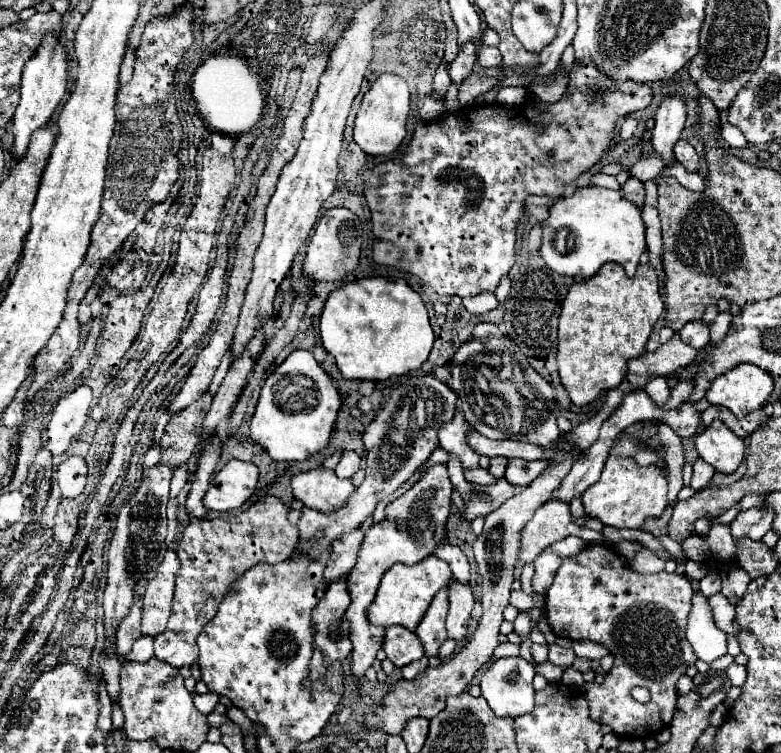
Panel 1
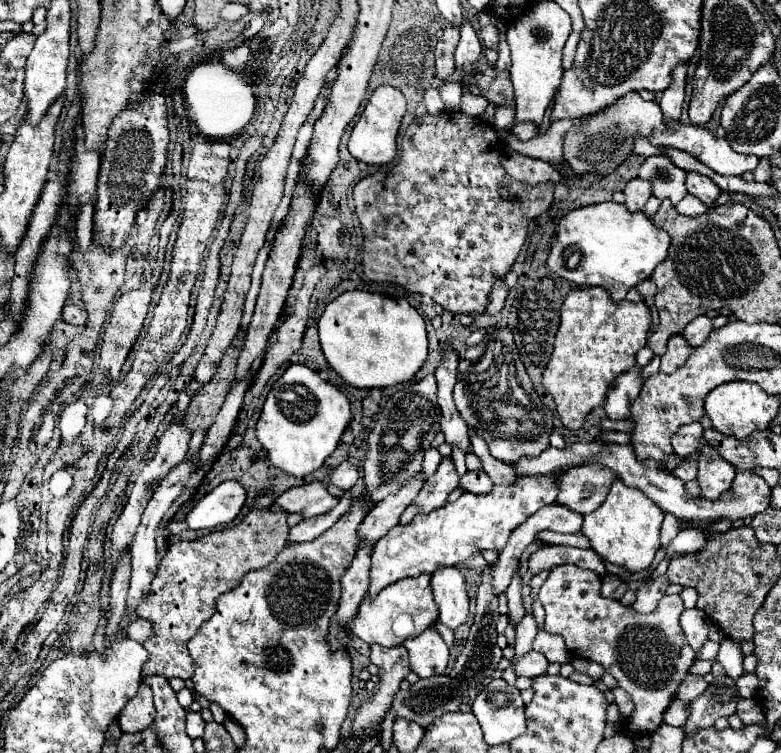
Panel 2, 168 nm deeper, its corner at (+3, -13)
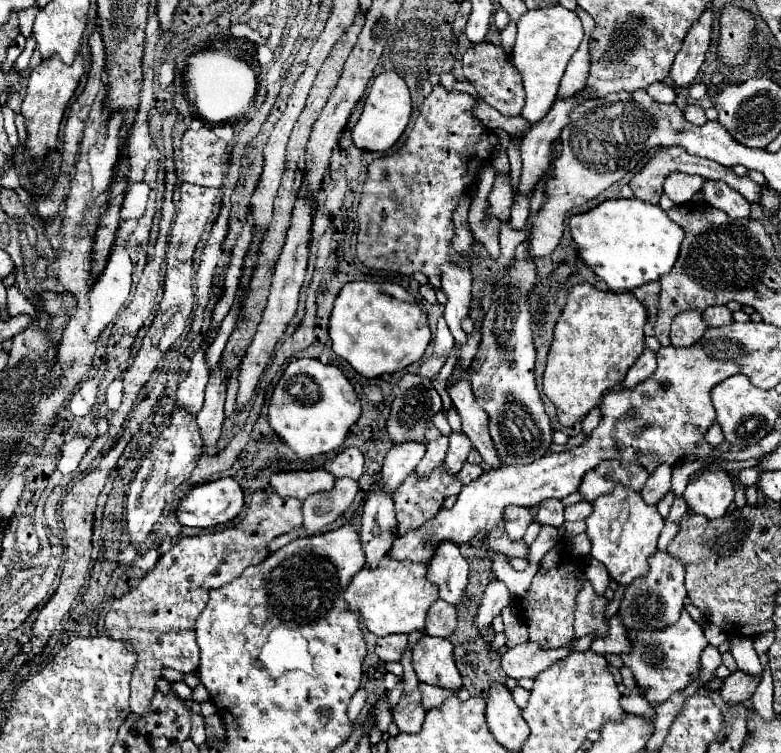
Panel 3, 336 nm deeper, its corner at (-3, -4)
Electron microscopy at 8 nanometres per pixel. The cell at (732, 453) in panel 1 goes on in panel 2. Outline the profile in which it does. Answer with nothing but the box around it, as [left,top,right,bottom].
[698,444,736,500]

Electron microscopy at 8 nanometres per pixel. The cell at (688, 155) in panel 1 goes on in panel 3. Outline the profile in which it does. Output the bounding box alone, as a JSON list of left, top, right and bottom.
[702,181,750,219]

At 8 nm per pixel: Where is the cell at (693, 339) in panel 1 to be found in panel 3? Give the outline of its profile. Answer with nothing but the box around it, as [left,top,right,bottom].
[704,305,734,327]

